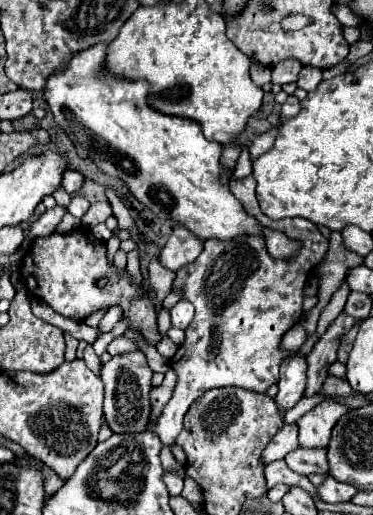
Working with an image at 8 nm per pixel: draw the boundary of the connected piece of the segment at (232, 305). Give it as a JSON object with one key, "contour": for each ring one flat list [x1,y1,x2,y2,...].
{"contour":[[247,176,241,180,231,178,229,190,241,202,243,210,249,216,257,218,257,222,263,228,279,230,285,236,289,236,291,240,301,242,301,250,293,258,289,258,289,262,281,262,281,260,275,260,273,256,269,256,269,252,265,252,263,238,241,236,241,238,231,238,229,242,217,242,217,238,209,238,209,242,205,242,205,248,197,256,197,260,183,266,177,272,177,278,173,284,183,288,183,298,187,298,195,306,195,316,193,316,193,322,185,330,185,334,187,334,185,342,179,346,179,350,171,358,171,368,177,372,177,378,179,378,177,386,173,390,171,400,163,406,163,412,159,414,159,418,153,424,153,432,161,438,161,442,165,446,175,444,177,434,183,430,183,416,187,414,191,402,195,398,199,398,203,392,207,392,211,388,223,388,223,386,241,386,241,388,247,388,253,392,265,392,269,386,279,382,279,366,285,358,289,358,289,354,293,354,293,352,281,348,281,338,285,336,285,332,289,328,293,328,297,324,297,320,301,320,305,282,309,278,309,272,323,260,327,246,329,246,329,242,321,236,317,226,305,218,285,218,285,220,267,218,259,210,259,204,255,198,255,178,253,176]]}

